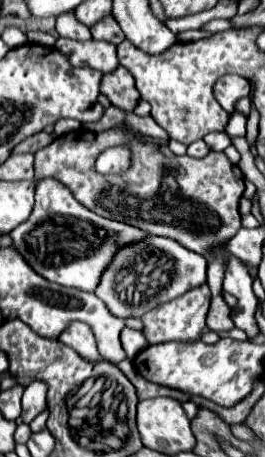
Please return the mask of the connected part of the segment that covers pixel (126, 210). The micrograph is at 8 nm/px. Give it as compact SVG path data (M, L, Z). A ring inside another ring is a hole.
M113 127L103 133L71 131L57 137L51 145L35 153L35 181L47 177L63 183L93 213L131 223L143 231L151 231L151 235L175 239L197 253L199 247L205 249L211 243L229 241L241 227L239 199L245 191L243 173L237 165L229 163L225 153L211 151L203 159L177 157L169 147L143 145L129 135L127 127ZM123 143L135 151L135 167L127 175L99 175L95 171L97 155L111 145Z

